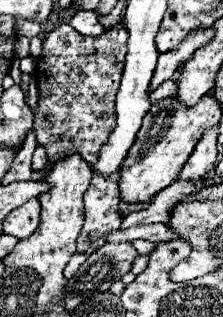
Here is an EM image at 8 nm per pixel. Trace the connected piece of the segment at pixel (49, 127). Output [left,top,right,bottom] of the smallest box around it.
[32,24,128,164]

